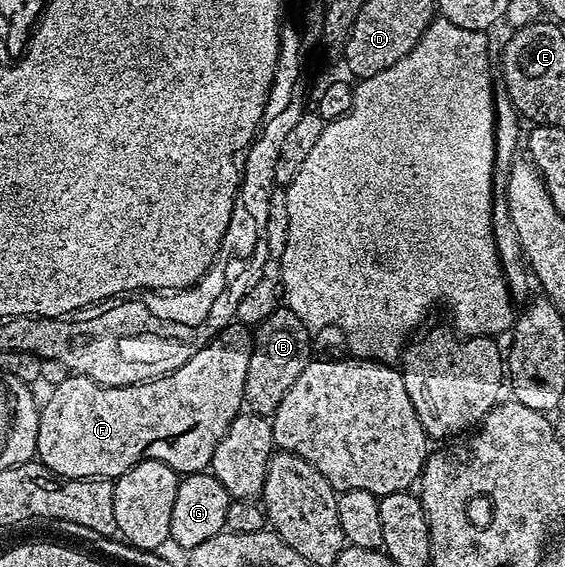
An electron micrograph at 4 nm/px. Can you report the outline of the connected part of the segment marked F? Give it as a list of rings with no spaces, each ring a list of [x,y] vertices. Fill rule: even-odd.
[[[235,321],[223,327],[186,365],[168,375],[148,379],[125,387],[107,387],[90,377],[69,373],[62,385],[51,388],[48,400],[43,400],[38,421],[36,459],[55,475],[66,479],[120,478],[143,459],[162,461],[181,476],[204,473],[211,468],[214,449],[230,429],[234,417],[245,406],[246,369],[250,365],[253,332]]]

